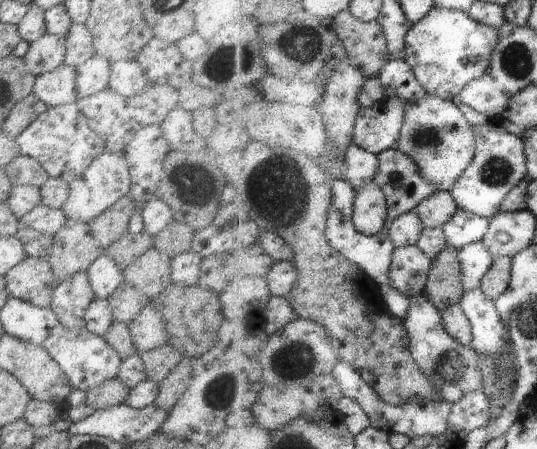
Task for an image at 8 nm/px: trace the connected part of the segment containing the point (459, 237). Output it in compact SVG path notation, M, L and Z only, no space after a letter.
M460 209L443 228L449 244L461 251L478 241L484 241L491 230L491 219Z

